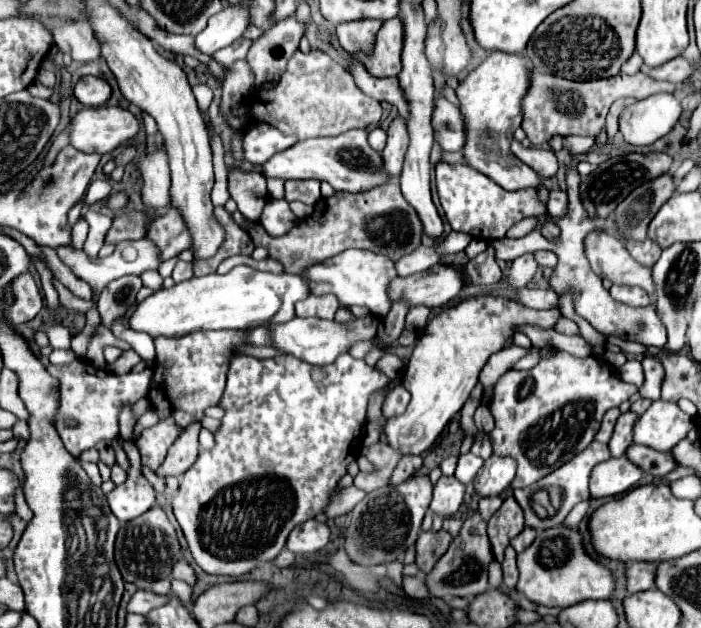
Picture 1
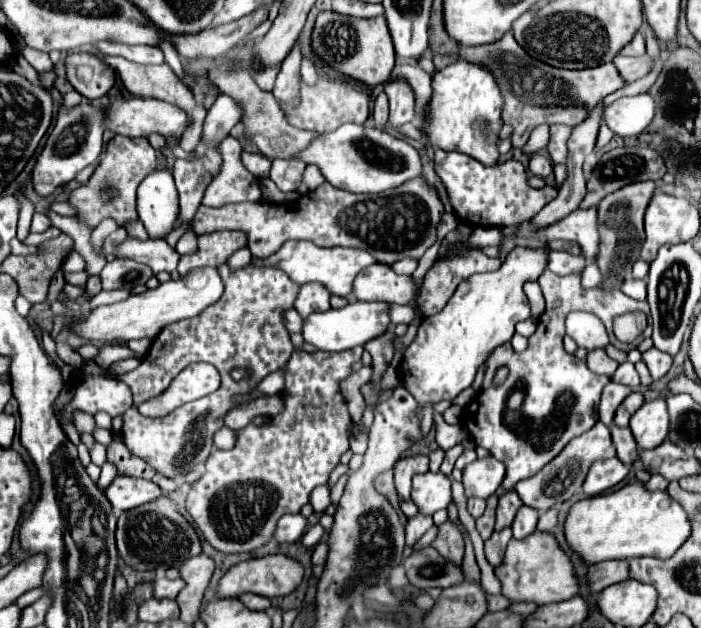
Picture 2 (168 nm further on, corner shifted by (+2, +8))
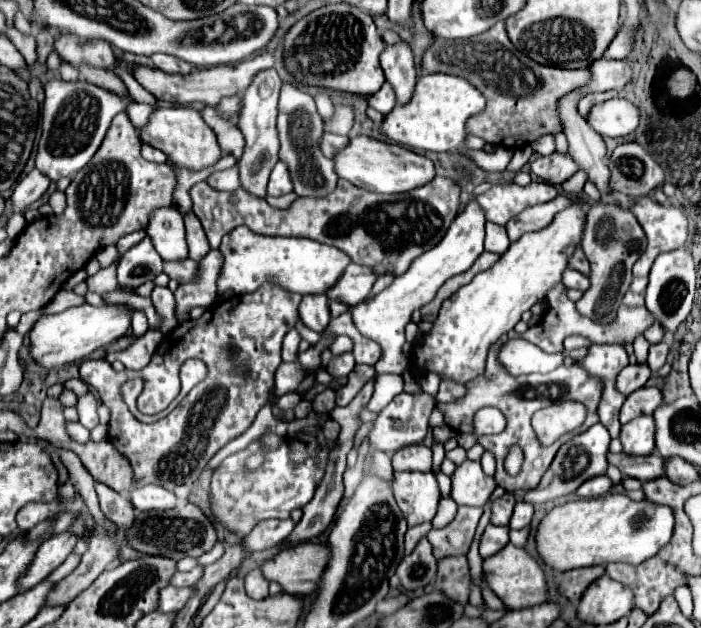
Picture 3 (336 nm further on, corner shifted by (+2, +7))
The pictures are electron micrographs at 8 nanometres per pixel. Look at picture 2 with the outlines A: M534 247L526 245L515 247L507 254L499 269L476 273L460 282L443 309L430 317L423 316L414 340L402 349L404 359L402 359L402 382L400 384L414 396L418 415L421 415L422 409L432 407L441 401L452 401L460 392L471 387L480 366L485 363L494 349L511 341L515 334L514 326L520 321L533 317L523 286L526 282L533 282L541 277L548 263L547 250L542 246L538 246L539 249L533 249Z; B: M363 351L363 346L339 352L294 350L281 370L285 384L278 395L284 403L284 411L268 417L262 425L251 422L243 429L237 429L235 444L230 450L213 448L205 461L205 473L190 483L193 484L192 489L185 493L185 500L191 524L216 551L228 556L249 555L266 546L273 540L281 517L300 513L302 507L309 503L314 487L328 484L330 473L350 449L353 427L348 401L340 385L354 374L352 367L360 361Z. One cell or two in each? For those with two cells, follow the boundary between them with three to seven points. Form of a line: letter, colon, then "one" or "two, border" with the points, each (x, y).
A: one
B: one

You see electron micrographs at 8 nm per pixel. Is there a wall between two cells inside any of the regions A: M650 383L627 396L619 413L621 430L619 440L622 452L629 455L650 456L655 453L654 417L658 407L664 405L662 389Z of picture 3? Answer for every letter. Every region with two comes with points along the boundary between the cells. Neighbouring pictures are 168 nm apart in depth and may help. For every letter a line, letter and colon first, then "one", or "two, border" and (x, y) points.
A: two, border (652, 415), (637, 415), (621, 425)

